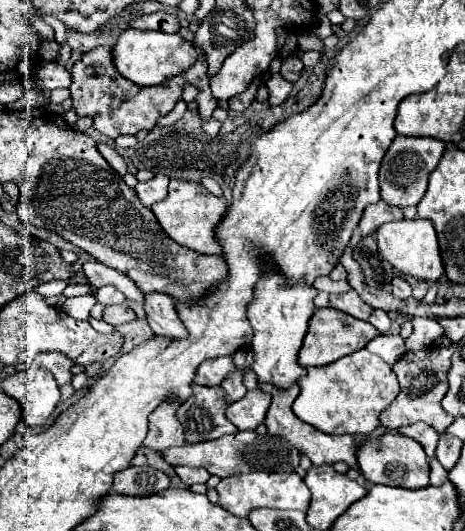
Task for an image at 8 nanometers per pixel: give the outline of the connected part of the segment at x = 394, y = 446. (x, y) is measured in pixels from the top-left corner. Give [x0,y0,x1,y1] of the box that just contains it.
[358,433,428,489]

